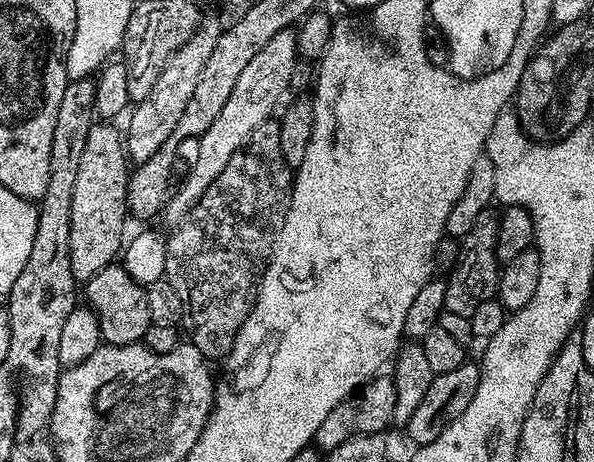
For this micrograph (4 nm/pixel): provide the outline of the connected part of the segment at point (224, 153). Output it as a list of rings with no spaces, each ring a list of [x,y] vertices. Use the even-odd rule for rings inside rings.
[[[290,28],[283,32],[278,32],[267,45],[257,53],[254,58],[247,63],[247,68],[243,68],[243,73],[239,76],[235,88],[231,88],[231,97],[227,99],[227,104],[223,104],[223,112],[215,118],[214,123],[201,138],[196,141],[197,154],[190,166],[189,172],[185,176],[183,184],[178,185],[174,194],[169,199],[166,213],[170,217],[178,217],[189,202],[197,198],[197,194],[203,188],[210,186],[219,173],[223,172],[227,163],[234,156],[243,143],[263,122],[270,121],[274,117],[273,109],[277,106],[277,101],[285,94],[285,89],[289,86],[289,81],[293,78],[293,69],[299,63],[299,51],[297,48],[297,30]]]

